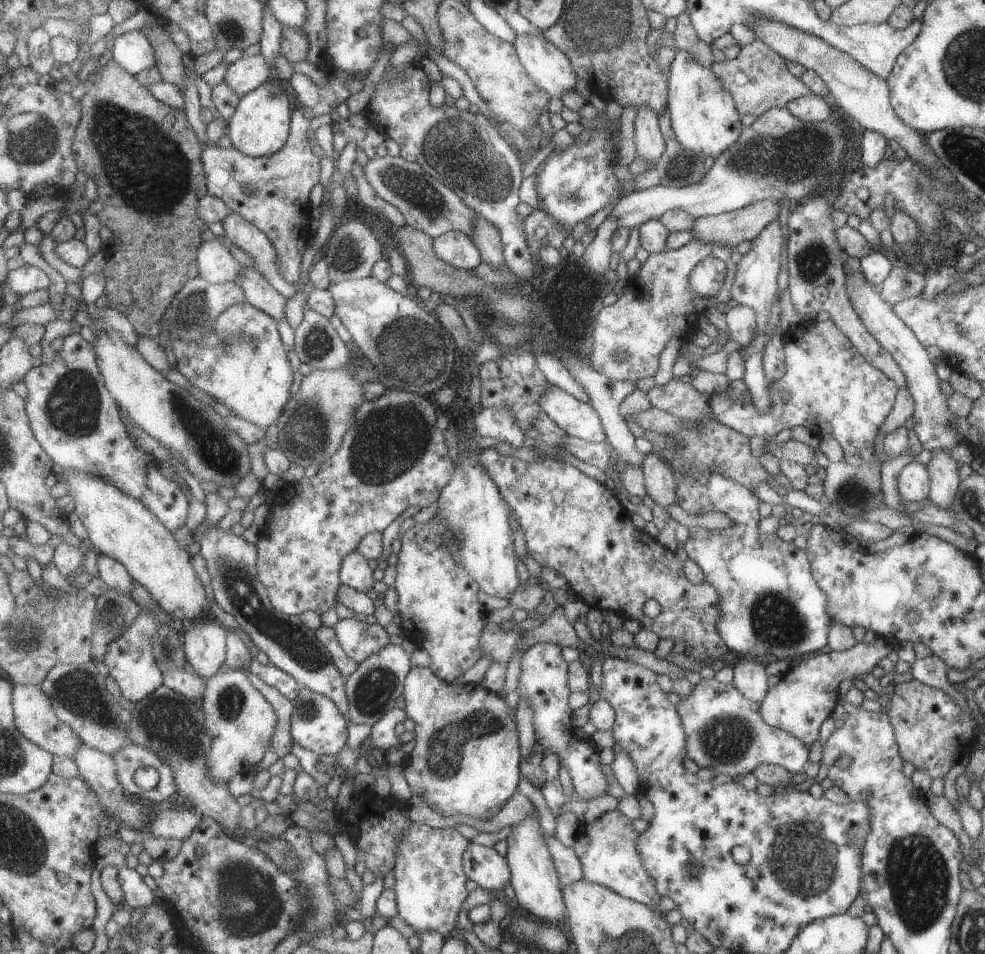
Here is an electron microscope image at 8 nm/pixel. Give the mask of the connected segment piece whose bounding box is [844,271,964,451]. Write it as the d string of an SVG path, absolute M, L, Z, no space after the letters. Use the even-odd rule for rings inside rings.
M853 271L845 274L844 288L859 321L902 369L906 379L906 390L914 403L914 412L911 417L914 424L912 429L922 448L928 451L949 450L951 447L963 444L964 438L948 426L949 420L955 415L947 409L947 397L939 389L940 380L935 373L933 359L914 338L913 332L893 313L892 307L880 298L879 287L871 285L859 271Z

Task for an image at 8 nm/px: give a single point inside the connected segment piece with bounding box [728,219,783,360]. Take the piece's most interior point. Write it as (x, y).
(754, 284)

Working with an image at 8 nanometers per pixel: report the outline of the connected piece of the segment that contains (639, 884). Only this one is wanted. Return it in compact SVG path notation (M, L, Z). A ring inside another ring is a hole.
M615 809L588 823L581 821L580 834L574 847L584 869L584 878L589 883L607 887L622 898L642 903L657 911L656 905L660 897L655 891L651 876L644 870L637 850L639 834L633 829L632 822Z

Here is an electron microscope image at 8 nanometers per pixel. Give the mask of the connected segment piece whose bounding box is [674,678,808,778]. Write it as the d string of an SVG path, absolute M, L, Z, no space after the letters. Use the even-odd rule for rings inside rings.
M702 679L690 696L674 702L685 734L686 756L697 767L711 769L715 776L727 774L733 778L750 773L761 763L776 765L794 774L808 764L808 747L791 734L765 724L758 712L759 704L745 698L731 683Z

